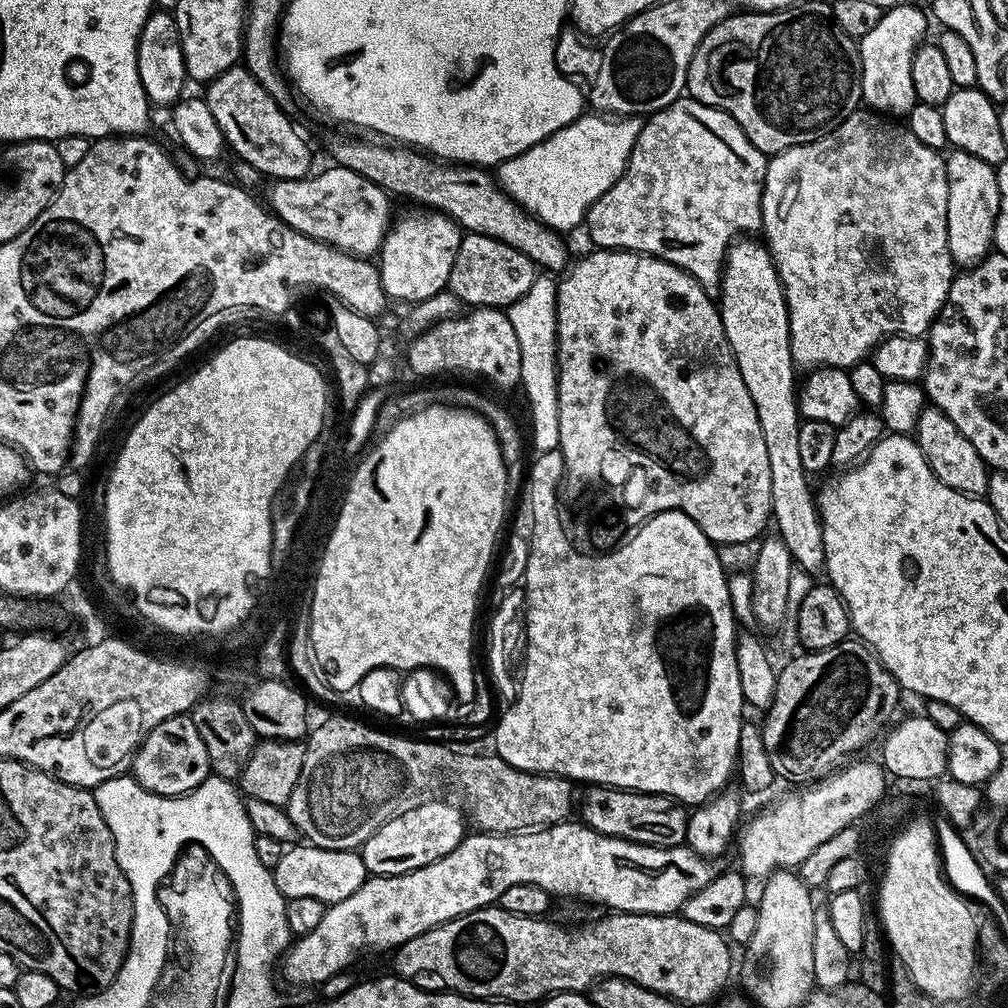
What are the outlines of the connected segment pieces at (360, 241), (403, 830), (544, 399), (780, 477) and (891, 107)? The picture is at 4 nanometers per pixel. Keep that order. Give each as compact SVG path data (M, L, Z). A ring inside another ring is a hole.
M331 167L317 176L309 174L301 180L272 180L267 207L282 222L310 238L341 248L351 256L375 257L394 220L393 201L384 189L362 178L362 174L354 174L349 168Z
M428 800L413 803L404 809L399 816L387 820L380 829L362 845L364 865L373 876L401 876L410 870L418 870L457 848L466 835L466 817L455 803L447 804L444 800Z
M537 275L530 290L506 309L510 326L514 326L514 335L518 337L518 350L522 354L520 384L528 395L528 408L532 411L530 444L536 447L537 453L555 452L560 446L556 385L556 286L557 281L551 275Z
M740 238L728 245L718 289L720 317L730 350L738 362L742 382L746 382L746 390L750 390L750 398L754 398L758 426L762 426L762 439L766 441L775 535L786 542L786 550L790 550L800 570L813 578L820 578L826 572L826 550L818 500L814 488L808 485L810 474L802 466L798 447L802 417L798 403L798 372L792 363L792 339L784 287L776 273L772 253L759 239L752 239L756 238Z
M908 2L887 9L881 15L878 26L859 40L860 50L860 94L869 109L880 114L903 117L917 104L914 82L910 70L916 61L916 53L925 43L929 17L920 8L911 8Z

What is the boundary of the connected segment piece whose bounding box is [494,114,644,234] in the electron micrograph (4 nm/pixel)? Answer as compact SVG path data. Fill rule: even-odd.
M582 114L570 126L562 126L550 138L530 146L522 154L502 162L495 169L494 175L501 188L512 197L516 203L521 204L530 215L541 220L547 228L555 232L568 234L571 228L576 228L585 223L590 206L606 194L626 170L630 154L638 142L638 134L644 128L644 120L638 116L625 115L623 118L609 118L604 114Z

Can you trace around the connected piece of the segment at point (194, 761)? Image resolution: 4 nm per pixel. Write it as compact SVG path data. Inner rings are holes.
M184 713L160 722L140 744L130 772L140 786L159 796L182 796L207 780L212 772L209 755L191 715Z

